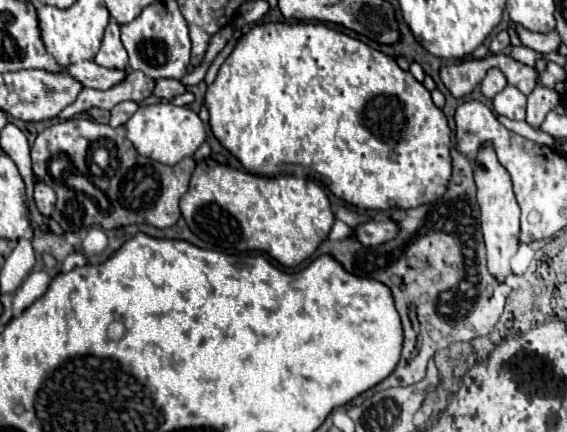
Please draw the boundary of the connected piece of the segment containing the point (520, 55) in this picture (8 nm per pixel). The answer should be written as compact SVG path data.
M517 44L517 46L511 46L511 58L517 60L517 62L521 62L521 64L525 64L525 66L535 68L535 62L541 60L543 54L535 52L533 48L527 48L523 44Z

